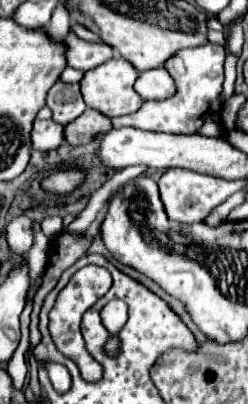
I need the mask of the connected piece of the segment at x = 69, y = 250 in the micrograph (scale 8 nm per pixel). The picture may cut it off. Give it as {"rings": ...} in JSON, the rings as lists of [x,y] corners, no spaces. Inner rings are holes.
{"rings":[[[63,229],[63,233],[59,233],[53,243],[51,243],[51,251],[49,251],[49,265],[45,269],[45,277],[43,277],[43,285],[37,291],[35,299],[33,299],[33,313],[31,313],[31,347],[35,347],[41,339],[41,333],[37,329],[39,323],[39,311],[43,307],[45,297],[49,295],[49,291],[57,285],[61,273],[71,267],[79,257],[85,255],[87,247],[89,247],[87,237],[73,237],[67,233],[67,229]]]}

